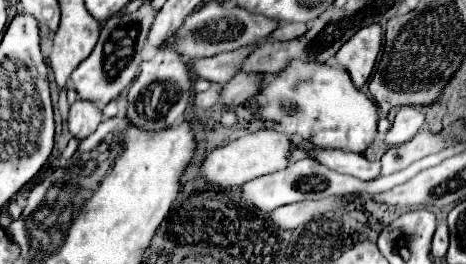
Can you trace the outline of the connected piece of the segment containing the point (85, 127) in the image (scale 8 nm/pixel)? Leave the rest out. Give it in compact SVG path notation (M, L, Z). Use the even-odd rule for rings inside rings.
M79 98L69 110L69 132L77 140L83 140L91 132L95 132L95 128L99 126L101 120L103 120L101 118L101 106L91 102L91 100Z

